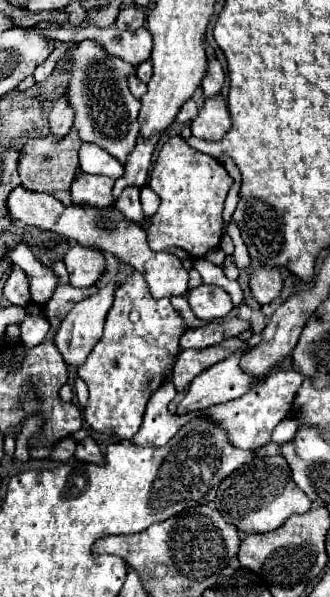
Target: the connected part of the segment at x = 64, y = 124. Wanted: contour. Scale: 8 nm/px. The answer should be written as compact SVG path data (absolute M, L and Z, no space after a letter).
M61 95L61 97L55 101L53 111L51 111L51 115L49 115L49 125L51 125L53 135L65 137L65 135L69 133L73 121L75 121L75 111L71 109L69 99L67 99L65 95Z

